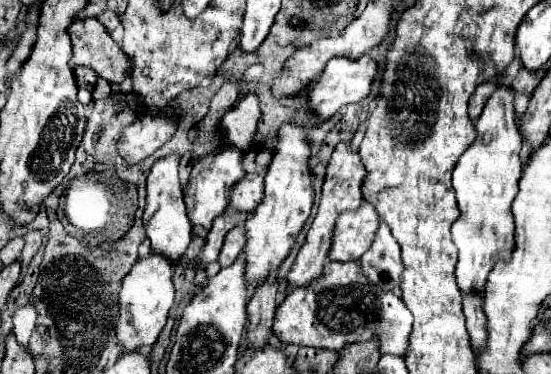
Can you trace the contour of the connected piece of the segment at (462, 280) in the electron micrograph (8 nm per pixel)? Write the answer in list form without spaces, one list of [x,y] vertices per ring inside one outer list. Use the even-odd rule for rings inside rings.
[[[504,75],[498,77],[500,89],[488,99],[480,119],[476,121],[478,139],[464,151],[458,159],[452,185],[458,199],[460,217],[452,223],[452,237],[454,245],[458,247],[458,263],[456,263],[456,279],[462,295],[466,327],[470,333],[470,343],[474,355],[478,357],[486,343],[486,315],[482,309],[482,297],[486,289],[486,277],[496,261],[508,261],[512,257],[516,239],[514,239],[514,215],[512,215],[512,201],[518,193],[518,179],[522,175],[520,167],[520,147],[522,139],[518,133],[518,125],[514,121],[514,91],[506,83]]]

